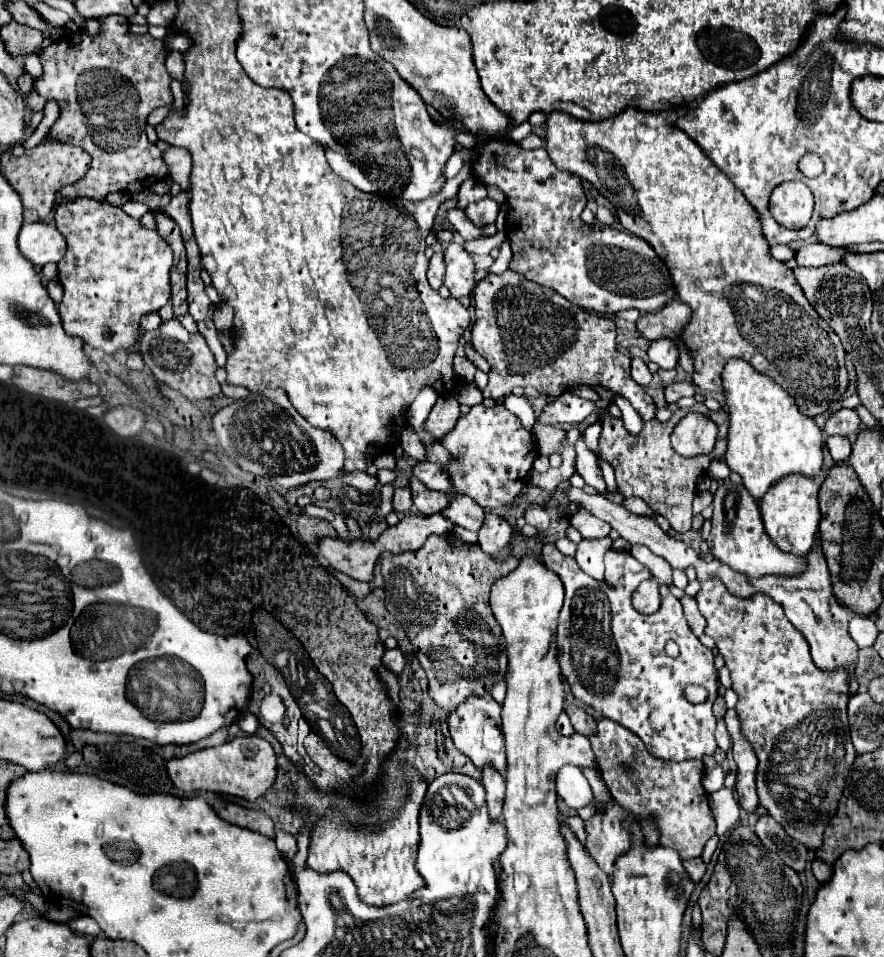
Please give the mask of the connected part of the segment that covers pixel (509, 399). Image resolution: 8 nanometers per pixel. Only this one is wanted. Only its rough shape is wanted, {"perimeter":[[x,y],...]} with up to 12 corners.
{"perimeter":[[510,394],[504,405],[521,419],[527,431],[533,429],[535,415],[522,396]]}

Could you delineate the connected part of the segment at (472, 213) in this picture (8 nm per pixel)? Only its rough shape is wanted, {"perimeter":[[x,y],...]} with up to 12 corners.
{"perimeter":[[489,197],[465,207],[475,227],[491,225],[499,205]]}

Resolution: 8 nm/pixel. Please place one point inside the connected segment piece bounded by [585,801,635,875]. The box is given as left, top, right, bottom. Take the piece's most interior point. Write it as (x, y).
(606, 840)

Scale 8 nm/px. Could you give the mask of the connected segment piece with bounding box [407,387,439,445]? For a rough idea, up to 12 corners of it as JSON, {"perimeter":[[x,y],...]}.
{"perimeter":[[423,387],[409,407],[411,427],[423,445],[437,441],[423,429],[433,403],[439,395]]}

